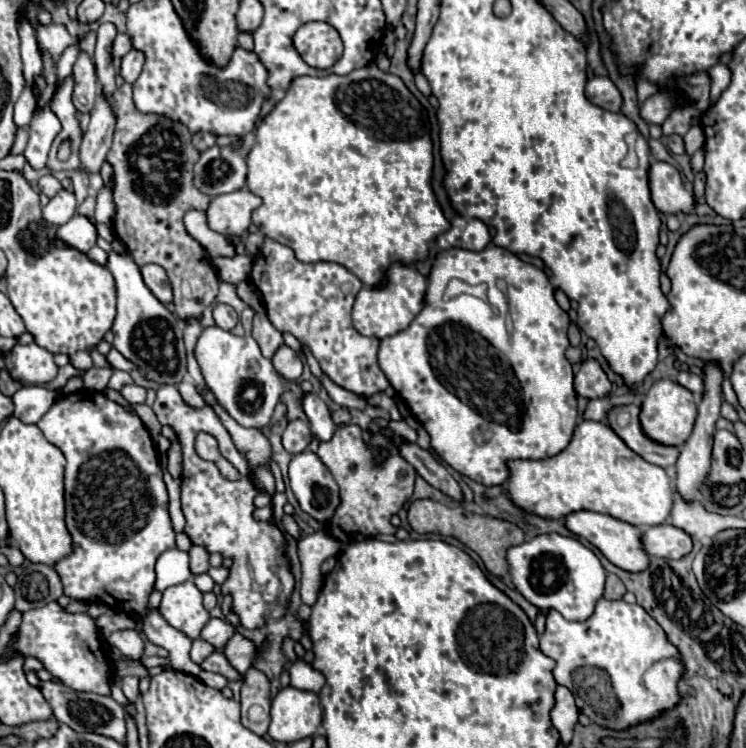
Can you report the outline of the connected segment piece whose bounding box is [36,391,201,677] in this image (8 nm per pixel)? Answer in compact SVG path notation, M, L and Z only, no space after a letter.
M78 391L62 395L50 407L50 411L36 423L44 437L56 445L66 457L66 527L72 535L72 553L54 563L54 571L60 575L64 595L72 601L106 603L110 609L120 609L142 623L146 639L168 651L173 669L197 677L201 667L189 656L191 639L160 615L158 609L148 609L148 599L156 583L156 559L170 547L174 547L174 529L168 515L168 493L162 481L162 469L158 463L158 451L150 439L148 429L138 415L128 415L124 407L106 399L98 391Z

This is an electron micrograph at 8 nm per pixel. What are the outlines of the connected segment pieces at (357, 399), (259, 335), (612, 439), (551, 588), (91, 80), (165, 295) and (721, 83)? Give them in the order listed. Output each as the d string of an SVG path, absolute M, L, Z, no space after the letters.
M323 374L322 385L330 398L340 406L348 409L363 410L366 407L366 399L336 385L327 375Z
M254 315L254 325L252 325L252 337L260 345L262 355L272 359L274 353L284 345L282 333L274 329L274 325L268 321L266 315Z
M582 421L580 425L576 425L570 445L556 457L540 461L524 461L524 459L508 461L508 471L510 471L508 493L512 503L524 513L542 519L564 519L576 511L596 511L612 515L636 527L646 527L664 523L672 509L672 487L666 471L638 457L606 423L598 421Z
M558 533L536 535L522 545L510 547L506 559L514 587L540 611L556 609L568 621L586 621L604 597L606 571L600 559L574 537Z
M80 53L78 61L74 63L72 103L80 113L92 113L96 95L98 95L98 81L96 81L96 71L94 71L94 61L86 53Z
M148 263L148 265L142 265L140 267L140 273L142 273L142 279L144 279L146 287L154 293L154 297L160 303L168 305L172 301L172 287L170 287L170 281L168 281L166 271L160 265Z
M716 63L706 71L706 75L710 77L710 103L714 103L720 97L720 93L728 87L730 71L724 63Z

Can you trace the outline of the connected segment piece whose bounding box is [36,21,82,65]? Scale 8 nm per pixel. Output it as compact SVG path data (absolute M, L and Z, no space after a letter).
M40 21L36 25L36 37L38 37L38 45L46 53L50 53L54 65L58 63L58 59L68 47L79 44L82 39L79 36L68 35L66 27L62 25L42 25Z

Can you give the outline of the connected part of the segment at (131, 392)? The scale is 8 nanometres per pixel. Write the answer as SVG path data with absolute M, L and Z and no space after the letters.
M126 385L122 391L122 397L132 403L132 405L138 405L138 403L146 403L146 389L138 387L138 385Z

